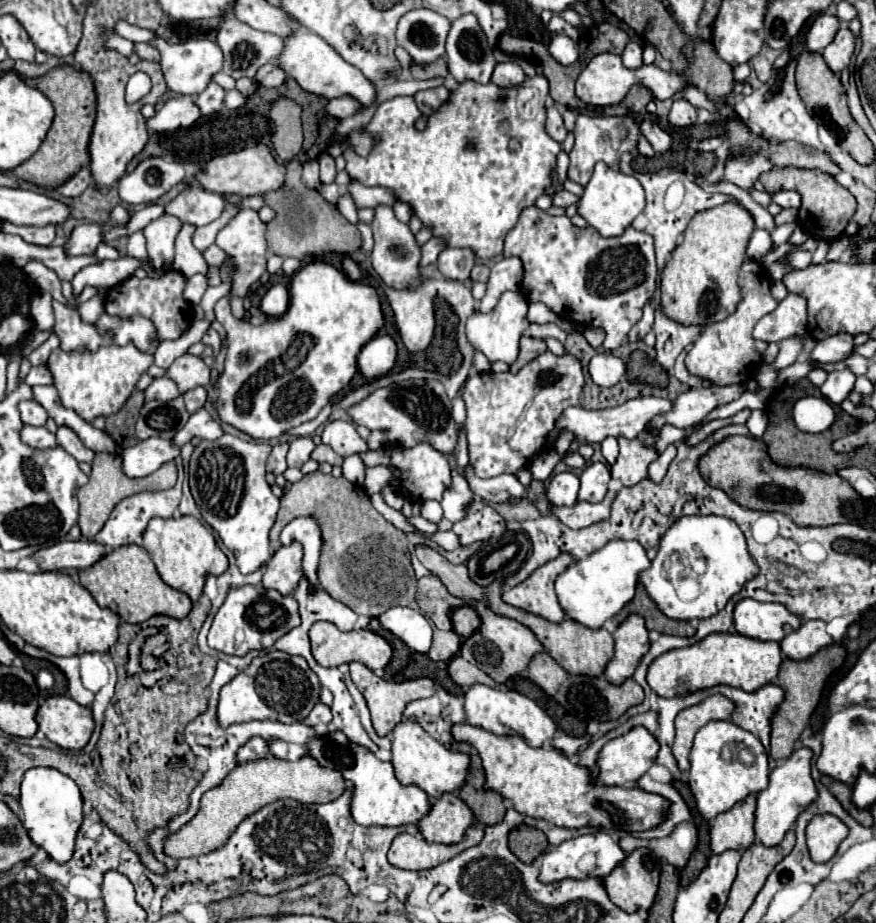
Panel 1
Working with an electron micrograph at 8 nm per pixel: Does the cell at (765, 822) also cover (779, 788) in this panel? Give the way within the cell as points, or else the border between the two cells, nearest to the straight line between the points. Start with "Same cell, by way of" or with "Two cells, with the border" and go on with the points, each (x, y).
Same cell, by way of (778, 805)

